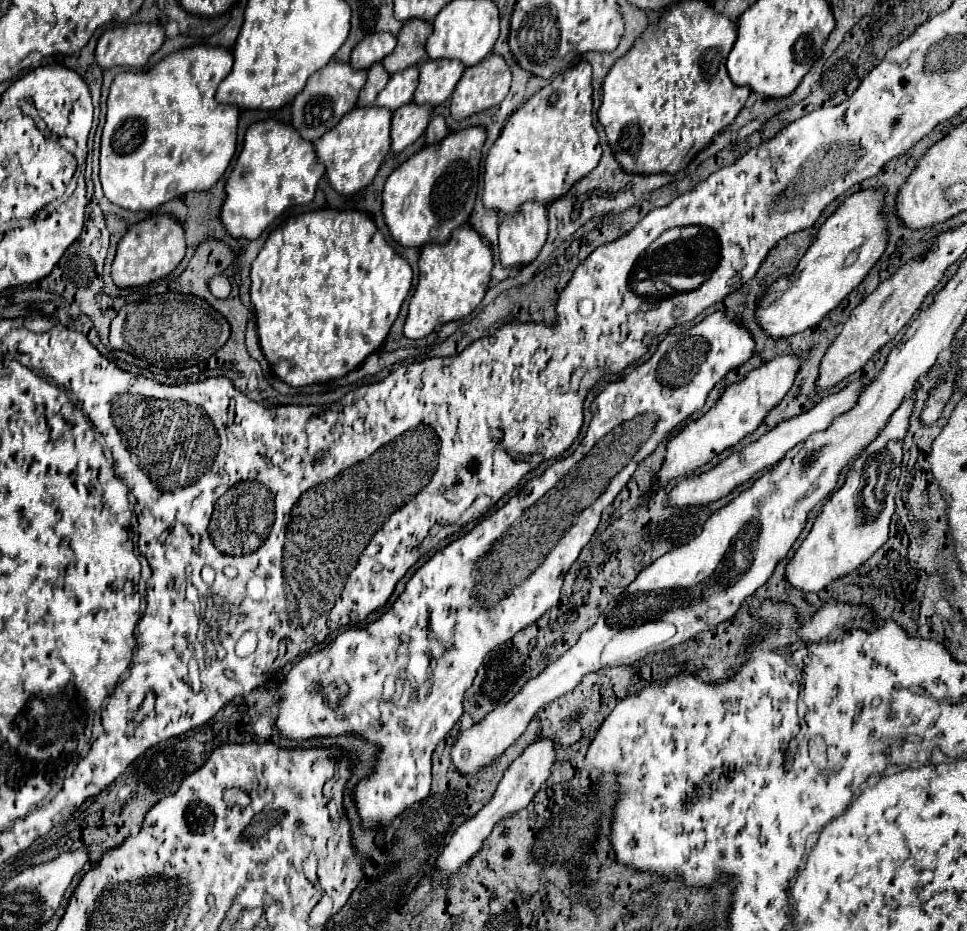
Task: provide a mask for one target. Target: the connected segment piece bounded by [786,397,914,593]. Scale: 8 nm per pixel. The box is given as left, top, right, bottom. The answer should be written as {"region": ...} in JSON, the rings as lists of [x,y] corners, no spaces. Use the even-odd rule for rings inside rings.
{"region":[[[914,397],[906,399],[892,413],[888,425],[852,463],[844,485],[830,493],[830,499],[816,515],[810,533],[786,565],[786,581],[790,583],[790,587],[800,589],[804,593],[822,591],[834,579],[840,579],[858,569],[872,557],[872,553],[876,553],[886,543],[888,525],[894,513],[894,495],[900,477],[902,443],[908,431],[908,417],[912,413],[912,407]],[[870,493],[874,495],[874,501],[868,499]]]}

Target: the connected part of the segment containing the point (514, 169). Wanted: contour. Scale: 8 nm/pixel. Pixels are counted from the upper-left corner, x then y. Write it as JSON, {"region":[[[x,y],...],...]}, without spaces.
{"region":[[[580,61],[554,77],[506,121],[484,163],[484,207],[510,217],[526,201],[548,205],[586,177],[600,157],[602,147],[592,123],[592,67]]]}

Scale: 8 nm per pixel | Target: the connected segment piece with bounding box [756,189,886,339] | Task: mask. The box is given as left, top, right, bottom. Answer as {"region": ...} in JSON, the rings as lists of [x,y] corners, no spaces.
{"region":[[[880,189],[850,195],[820,227],[816,241],[798,261],[792,275],[778,277],[768,287],[756,309],[756,321],[768,337],[784,339],[798,331],[806,331],[808,325],[820,323],[828,311],[862,283],[886,249],[882,203],[884,191]]]}

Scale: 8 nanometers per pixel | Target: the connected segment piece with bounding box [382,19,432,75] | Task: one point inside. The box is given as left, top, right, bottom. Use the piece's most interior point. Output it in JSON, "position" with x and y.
{"position":[412,37]}

